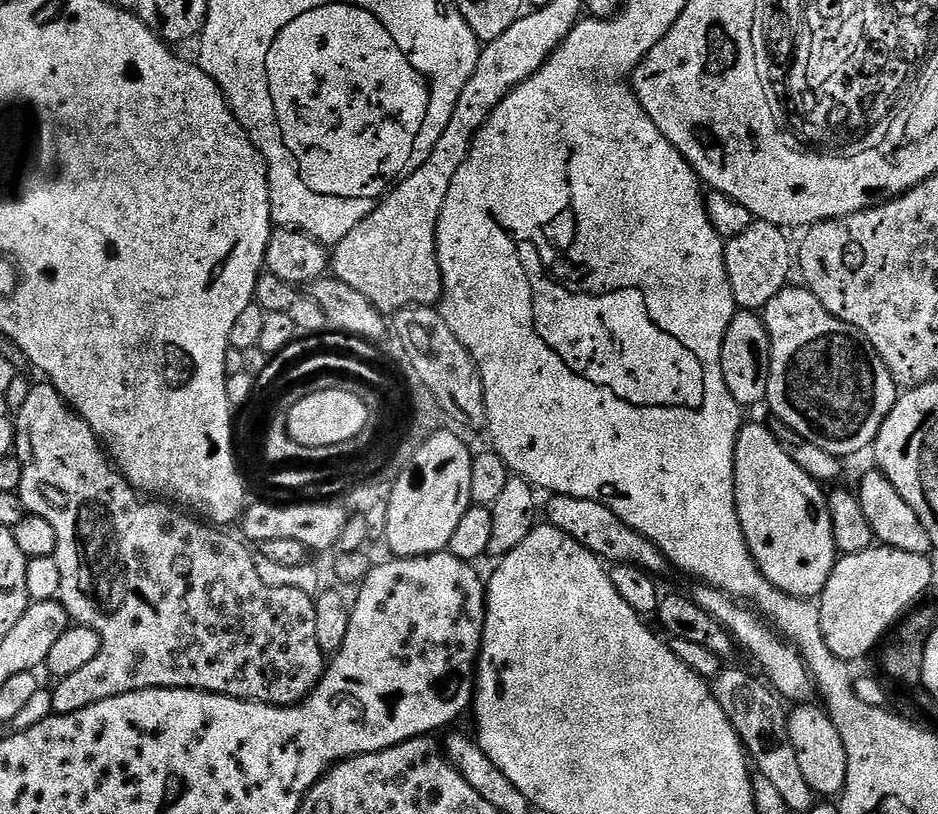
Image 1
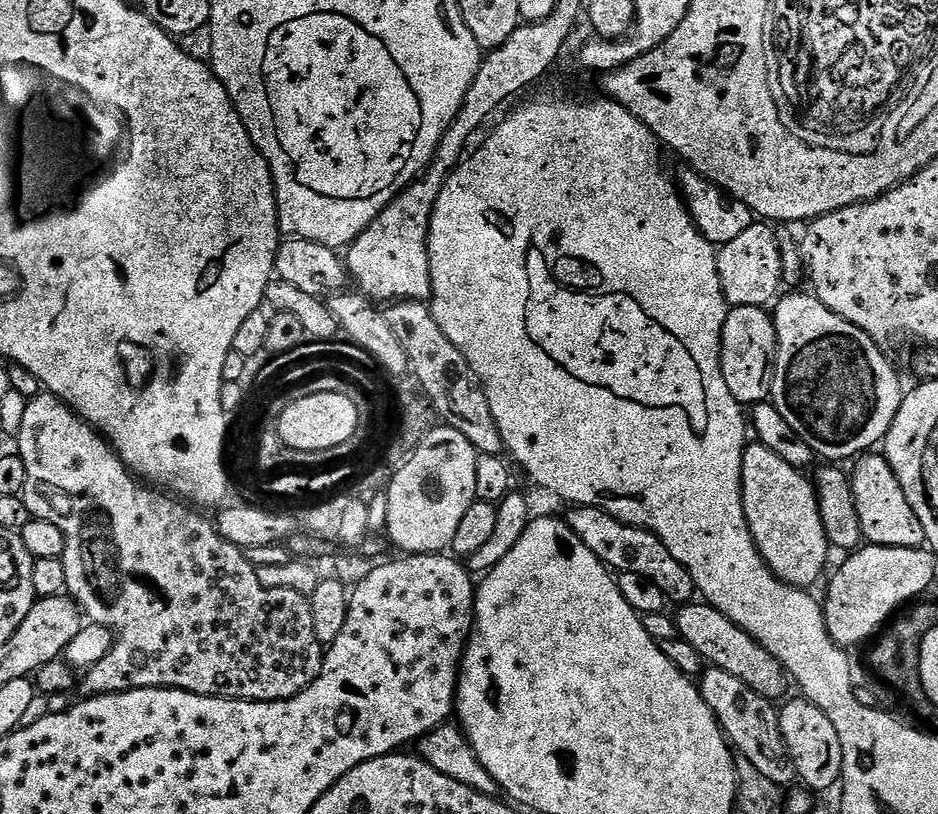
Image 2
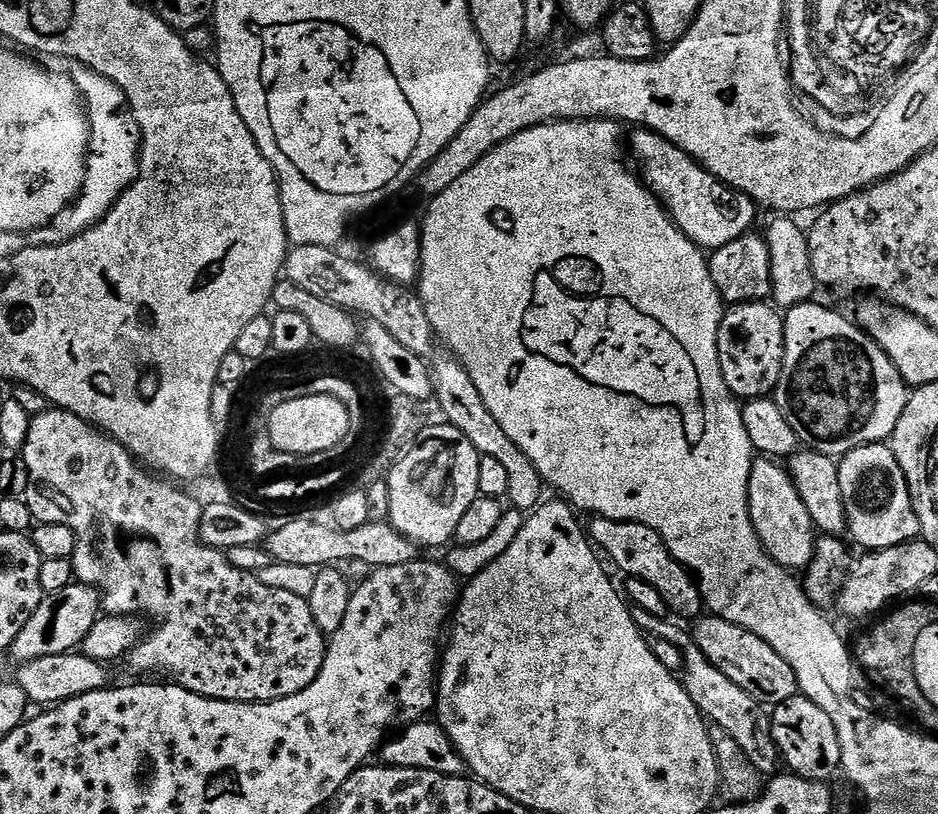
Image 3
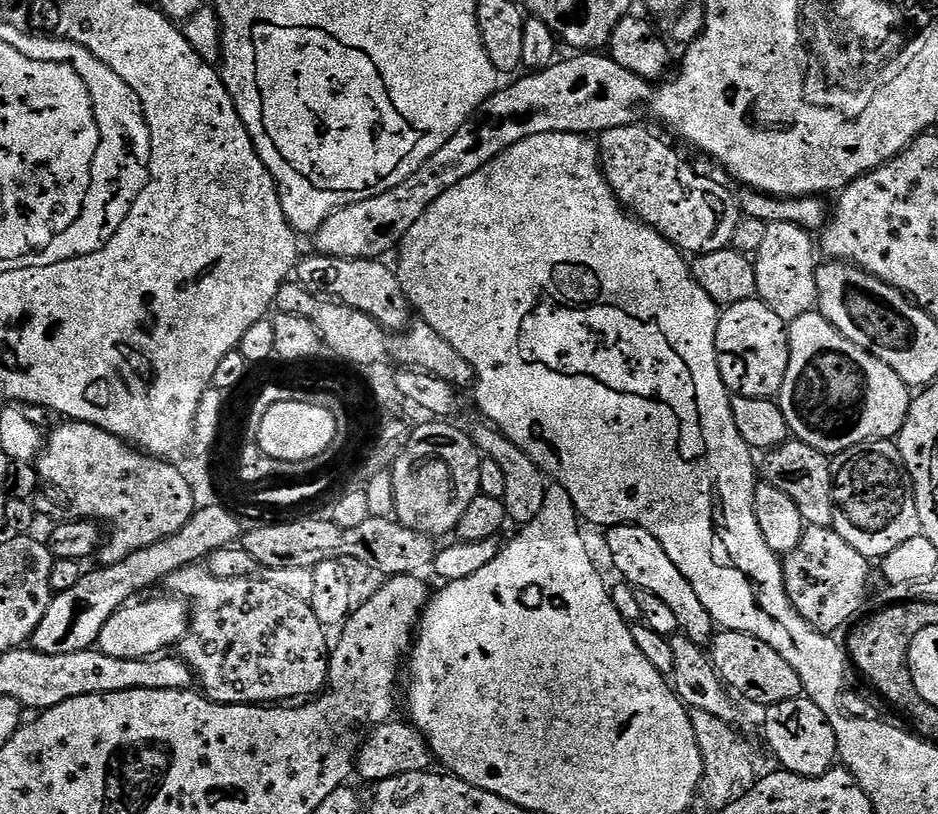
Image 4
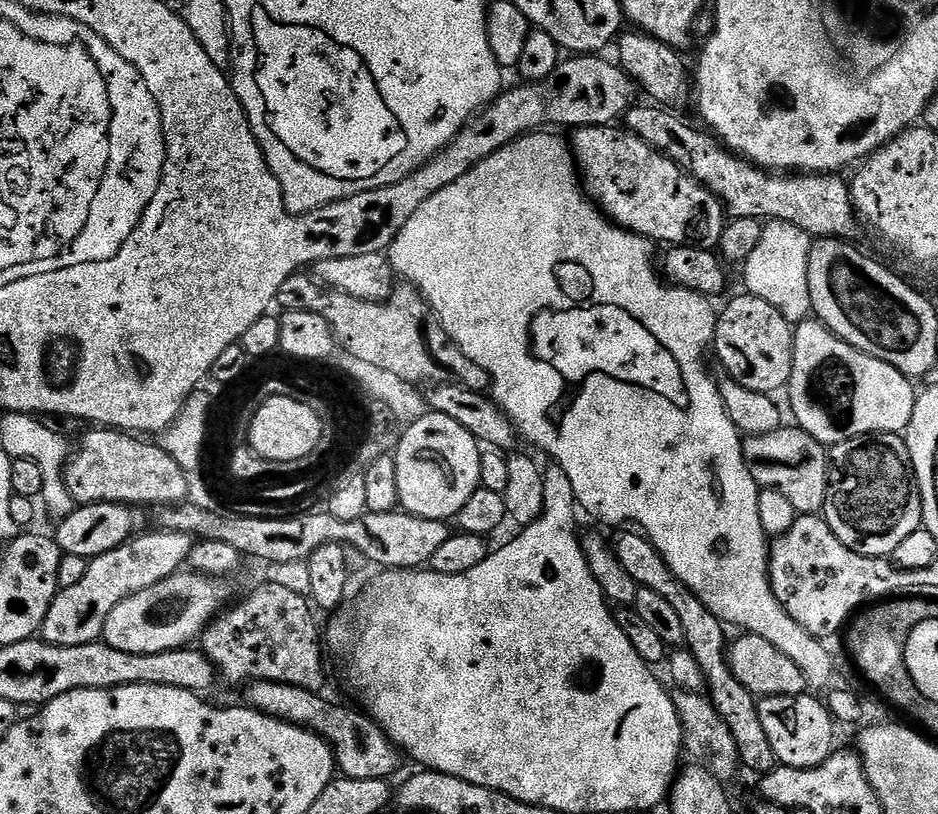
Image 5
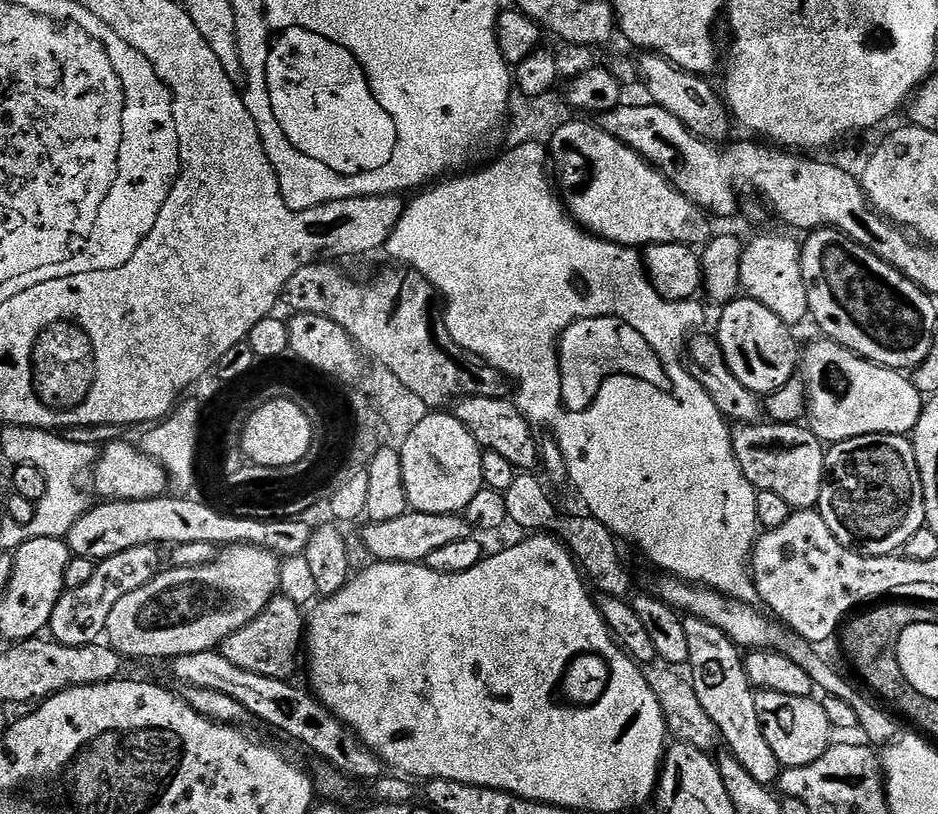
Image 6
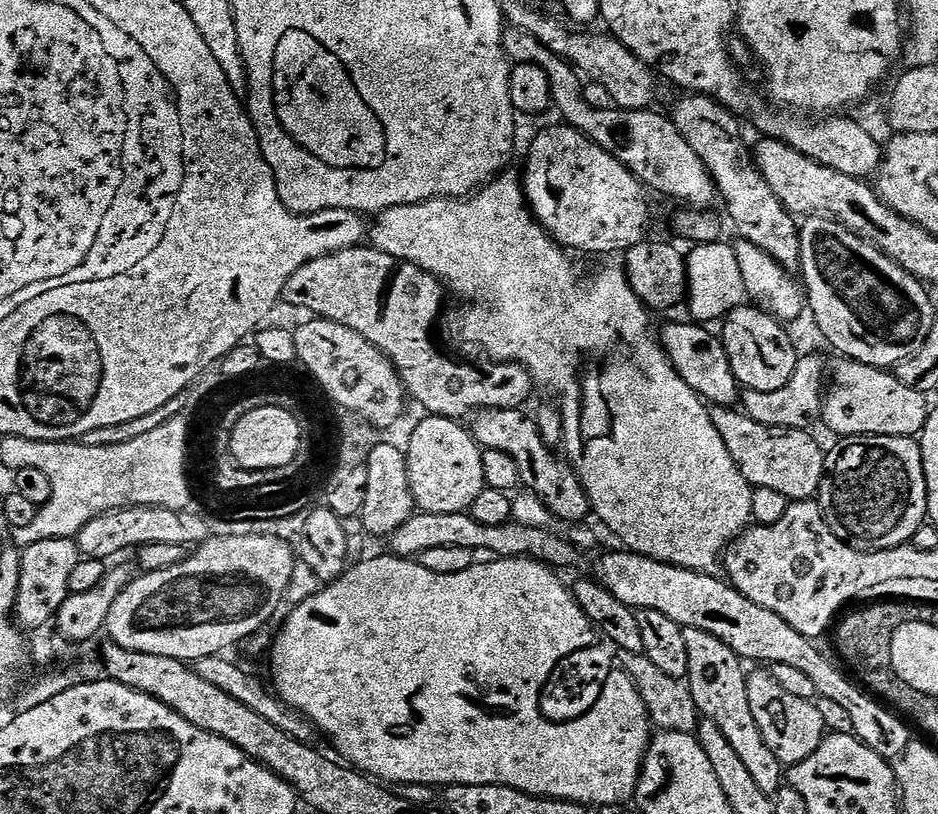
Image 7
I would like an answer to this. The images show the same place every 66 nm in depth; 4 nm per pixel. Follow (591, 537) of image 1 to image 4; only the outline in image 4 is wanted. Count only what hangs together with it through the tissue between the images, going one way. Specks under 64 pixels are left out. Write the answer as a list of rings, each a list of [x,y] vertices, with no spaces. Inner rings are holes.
[[[618,524],[609,527],[607,532],[608,552],[612,555],[612,564],[626,579],[637,580],[643,591],[658,594],[658,598],[662,598],[666,606],[676,611],[681,629],[689,636],[707,637],[713,631],[714,623],[702,604],[702,598],[698,598],[698,593],[694,586],[690,586],[686,574],[682,574],[682,570],[678,570],[678,566],[670,562],[670,554],[662,550],[662,542],[658,542],[658,538],[650,534],[650,530],[639,528],[637,524]]]

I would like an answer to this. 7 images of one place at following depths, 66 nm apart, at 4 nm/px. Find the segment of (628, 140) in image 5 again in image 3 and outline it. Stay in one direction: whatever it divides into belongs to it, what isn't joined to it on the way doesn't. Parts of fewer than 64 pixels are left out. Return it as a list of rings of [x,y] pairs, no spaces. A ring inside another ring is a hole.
[[[637,127],[630,136],[630,152],[640,163],[639,175],[668,209],[672,220],[699,248],[715,250],[753,231],[758,205],[745,192],[721,184],[718,177],[697,164],[677,144],[671,144],[651,128]],[[632,140],[632,148],[631,148]]]

